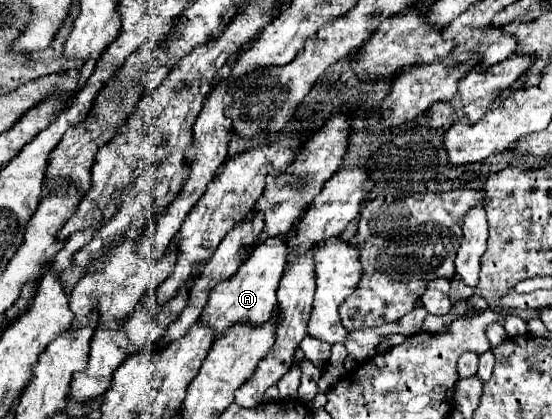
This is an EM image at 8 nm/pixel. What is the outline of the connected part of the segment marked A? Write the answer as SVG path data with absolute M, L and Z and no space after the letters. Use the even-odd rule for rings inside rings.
M273 236L257 244L243 266L211 290L209 302L201 314L203 322L211 326L217 336L221 336L233 322L251 322L253 326L267 322L277 306L277 288L283 278L283 266L287 264L287 252L289 246L285 236Z

